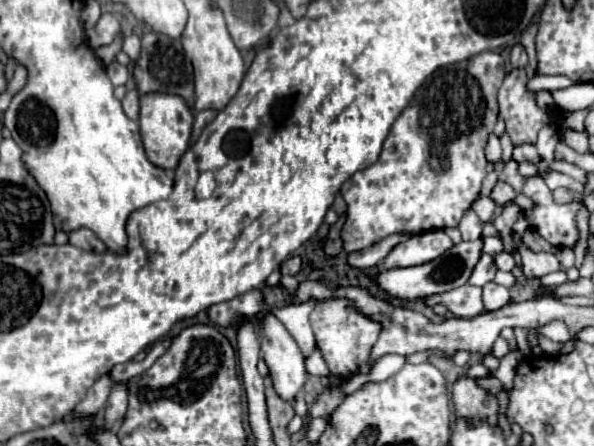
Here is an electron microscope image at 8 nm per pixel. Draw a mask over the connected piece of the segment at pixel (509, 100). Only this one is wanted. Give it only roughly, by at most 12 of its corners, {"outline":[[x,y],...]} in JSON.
{"outline":[[512,70],[498,92],[512,144],[536,142],[548,114]]}

